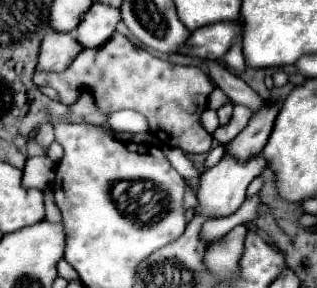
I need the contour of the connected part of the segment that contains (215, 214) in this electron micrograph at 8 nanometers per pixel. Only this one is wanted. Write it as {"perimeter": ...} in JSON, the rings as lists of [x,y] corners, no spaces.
{"perimeter":[[[225,153],[223,159],[215,167],[207,169],[201,175],[201,189],[199,189],[199,195],[197,195],[199,197],[199,207],[195,211],[207,215],[207,219],[219,219],[219,217],[227,217],[227,215],[235,213],[245,199],[247,185],[255,177],[259,177],[267,169],[267,165],[269,163],[261,153],[255,155],[253,159],[245,159],[245,161],[239,161],[235,155]]]}

